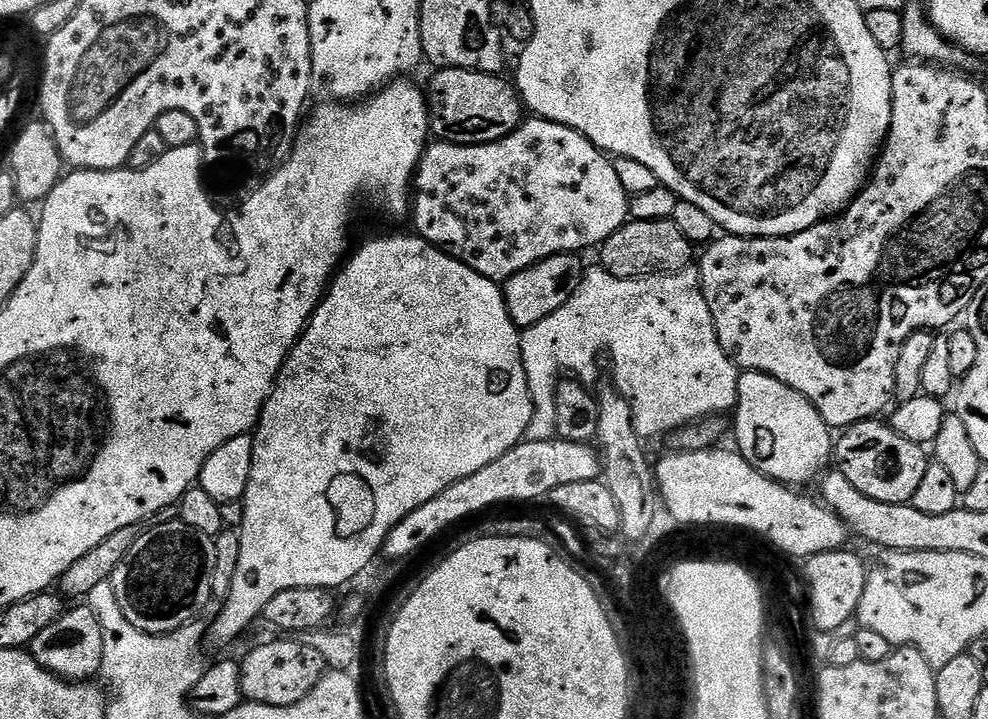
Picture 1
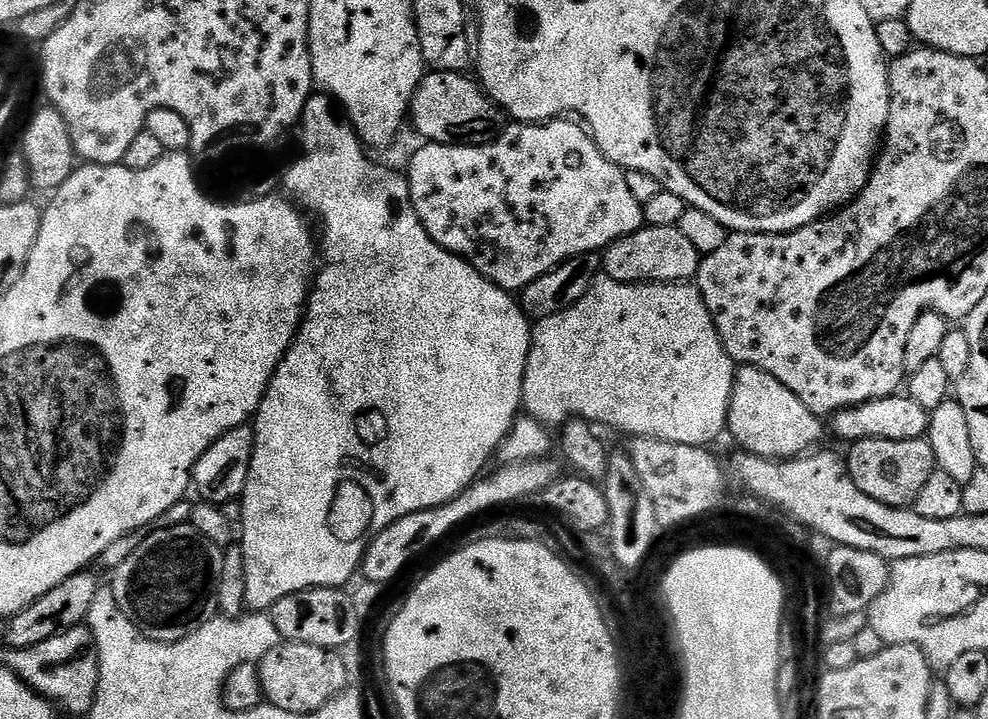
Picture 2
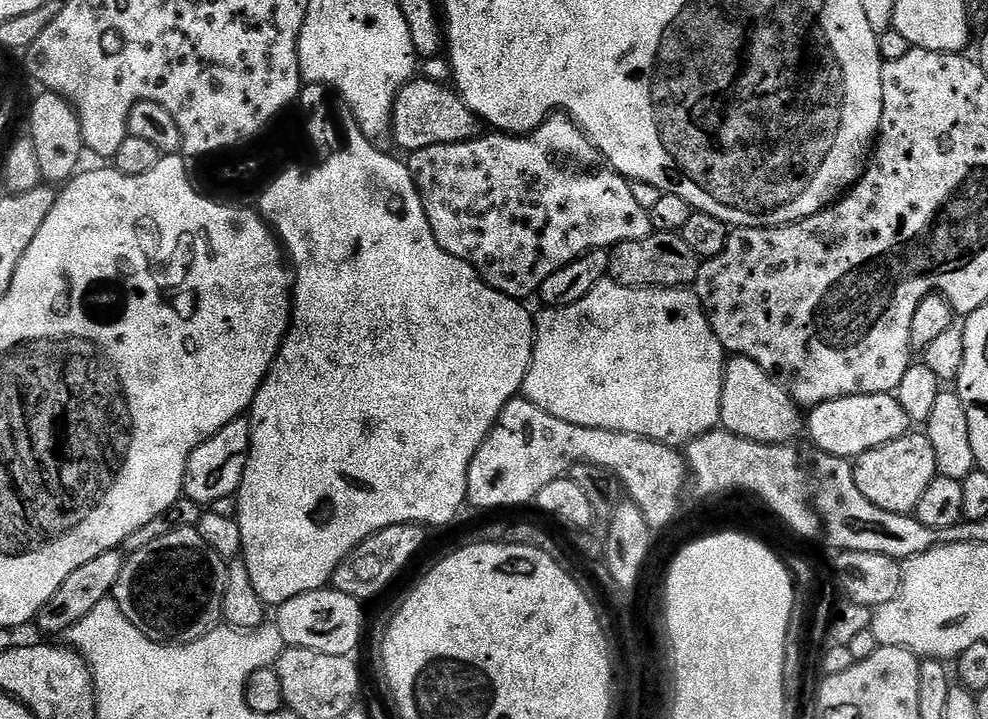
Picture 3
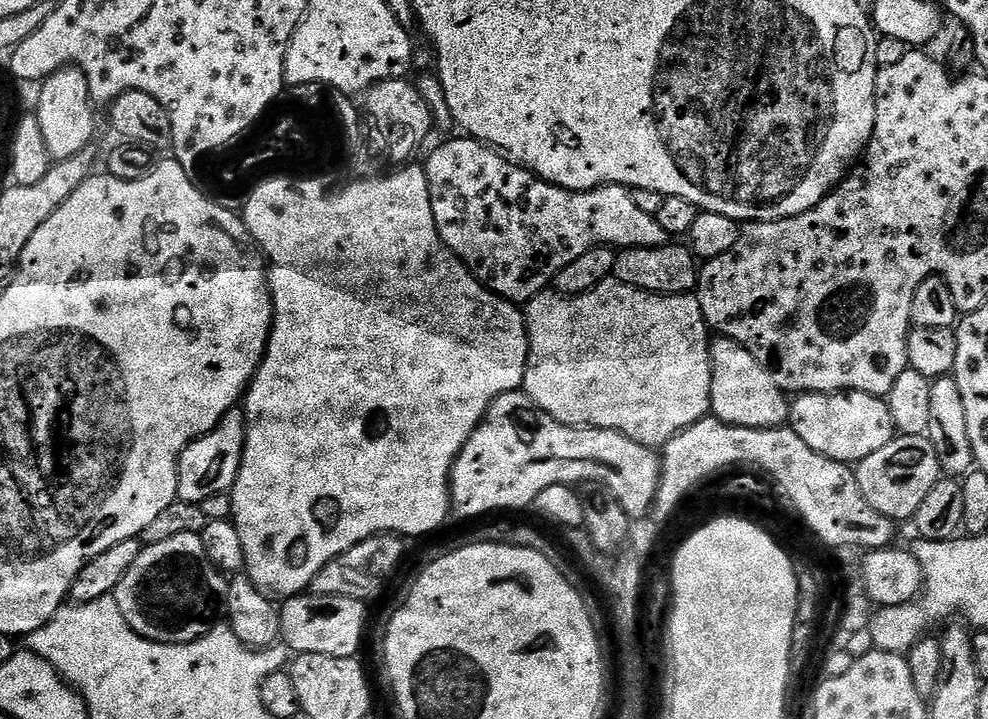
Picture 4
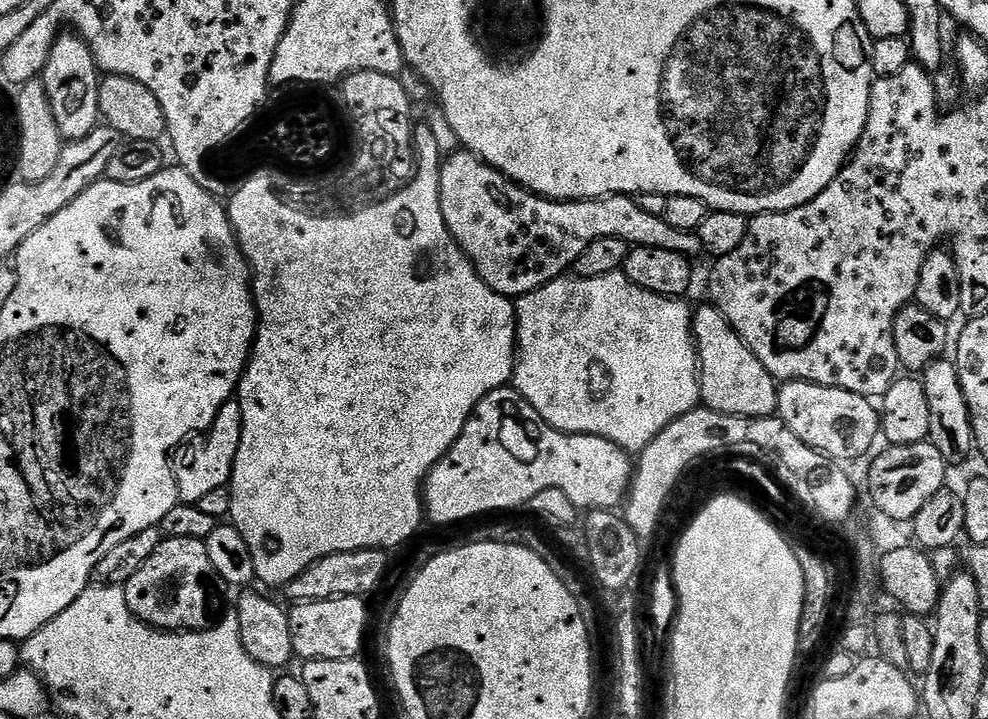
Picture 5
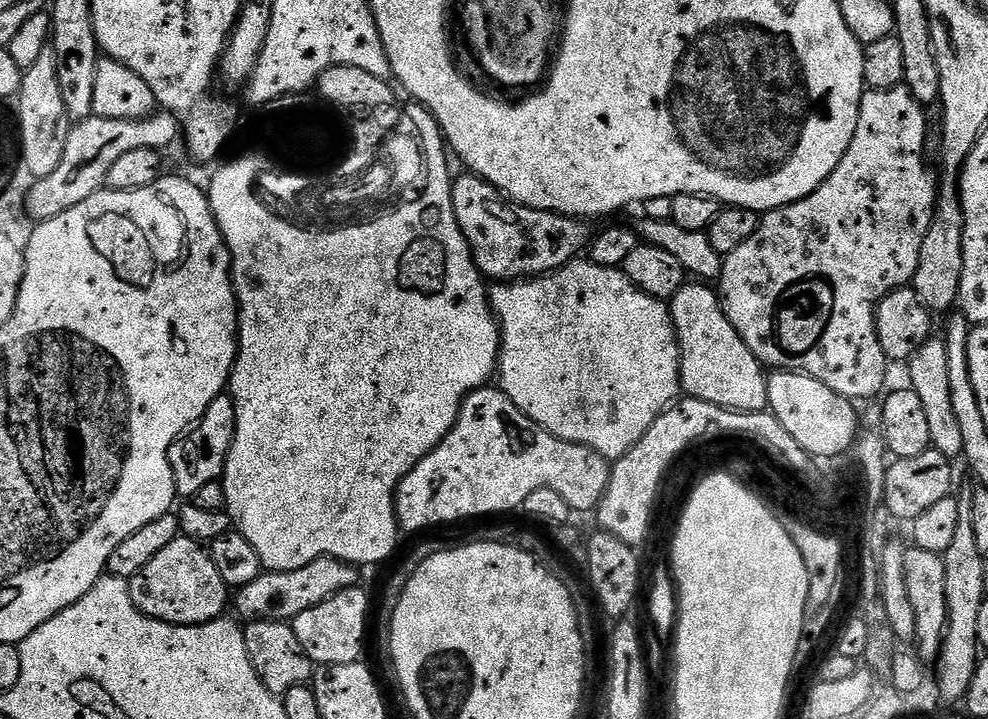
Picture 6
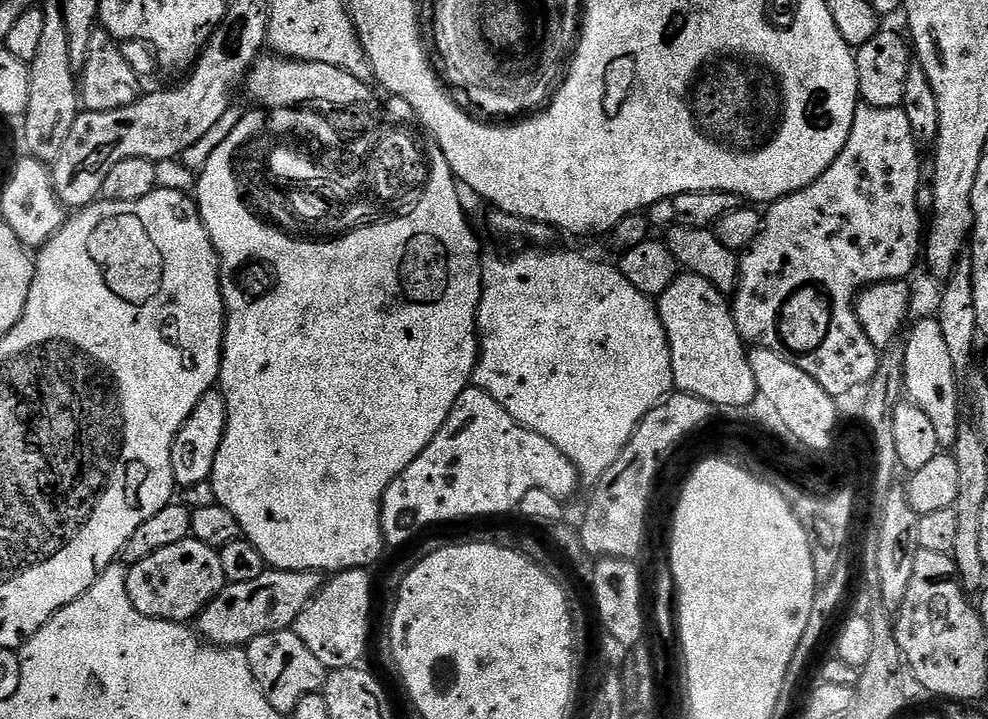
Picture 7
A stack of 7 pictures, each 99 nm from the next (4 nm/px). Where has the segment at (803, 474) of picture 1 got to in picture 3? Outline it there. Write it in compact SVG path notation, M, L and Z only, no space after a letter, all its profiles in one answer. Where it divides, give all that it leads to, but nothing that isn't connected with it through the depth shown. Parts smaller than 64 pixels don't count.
M732 356L724 369L724 386L720 424L754 442L763 444L790 444L802 432L801 409L757 364L745 356Z

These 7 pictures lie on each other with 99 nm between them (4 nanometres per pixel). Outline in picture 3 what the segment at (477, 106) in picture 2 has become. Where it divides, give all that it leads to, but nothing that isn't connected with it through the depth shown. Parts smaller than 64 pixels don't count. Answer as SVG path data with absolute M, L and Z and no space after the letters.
M413 78L398 94L392 107L392 134L391 139L396 140L400 148L405 148L405 153L411 154L418 150L426 150L426 146L439 144L453 144L463 140L475 140L482 132L482 121L462 102L462 98L447 83L435 84L432 80Z

